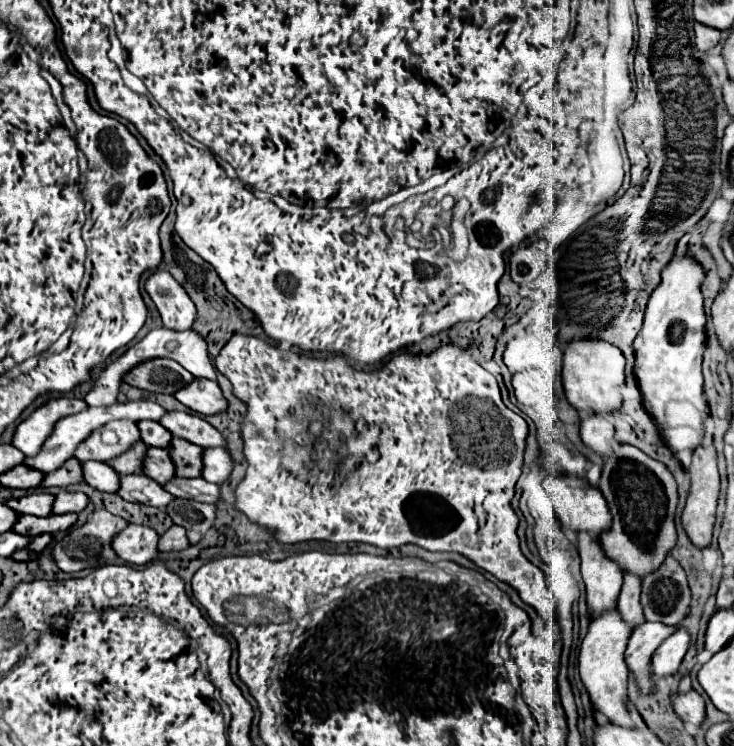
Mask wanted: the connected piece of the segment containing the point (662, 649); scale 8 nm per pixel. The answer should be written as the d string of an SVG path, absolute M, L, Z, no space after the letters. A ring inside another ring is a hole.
M676 627L676 631L662 641L662 645L654 651L650 667L658 677L668 677L674 675L688 651L690 645L690 635L684 627Z

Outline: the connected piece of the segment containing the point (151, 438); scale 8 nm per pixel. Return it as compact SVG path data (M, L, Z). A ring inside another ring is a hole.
M138 421L136 425L138 425L138 431L140 431L140 439L146 445L150 445L150 447L168 447L172 435L160 423L156 423L156 421Z

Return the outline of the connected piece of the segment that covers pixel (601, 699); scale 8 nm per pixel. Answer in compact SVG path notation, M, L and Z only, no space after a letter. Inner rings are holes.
M608 609L602 611L602 615L592 617L590 621L590 629L582 641L580 647L580 657L578 657L578 669L580 669L580 677L590 693L592 703L610 719L610 723L622 725L622 727L634 727L634 721L626 709L624 697L626 693L626 685L628 685L628 667L624 663L624 651L626 645L630 641L632 629L620 615L620 611Z

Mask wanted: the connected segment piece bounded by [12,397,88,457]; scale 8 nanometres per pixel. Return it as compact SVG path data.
M74 397L50 399L48 403L38 407L28 419L18 423L12 437L12 445L18 447L26 457L32 457L34 453L38 453L38 449L42 447L42 443L46 441L46 437L54 429L54 423L60 417L74 415L86 407L88 405L84 399L74 399Z

